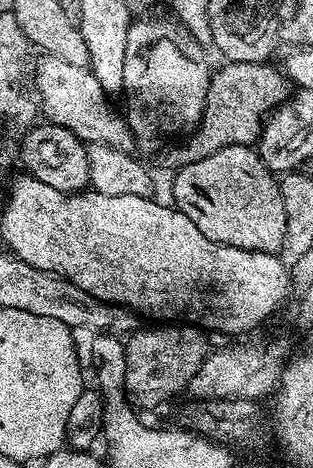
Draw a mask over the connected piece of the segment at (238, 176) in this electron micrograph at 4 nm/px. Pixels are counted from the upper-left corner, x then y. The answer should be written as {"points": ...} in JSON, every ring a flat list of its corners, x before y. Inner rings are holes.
{"points":[[252,146,222,148,218,152,214,152,214,156,206,156,202,160,194,160,190,164,179,167,175,173,176,179,172,182,173,200,171,199,171,201,174,203,175,209,181,210,186,216,190,216,190,220,194,220,194,224,198,224,198,232,202,232,202,236,206,236,223,246,233,246,234,248,242,248,243,250,257,250,258,252,266,252,267,254,280,254,285,249,286,204,282,204,280,183,277,175,268,169,267,164,260,159,259,153]]}

